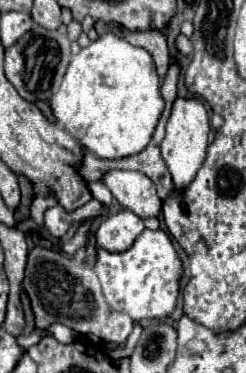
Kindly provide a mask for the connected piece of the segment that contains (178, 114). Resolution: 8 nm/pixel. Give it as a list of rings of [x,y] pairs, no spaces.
[[[177,97],[171,109],[171,117],[167,121],[167,135],[161,141],[161,155],[167,163],[167,169],[173,177],[175,189],[183,189],[189,185],[205,161],[207,153],[207,135],[209,135],[209,115],[203,103],[197,97]]]

